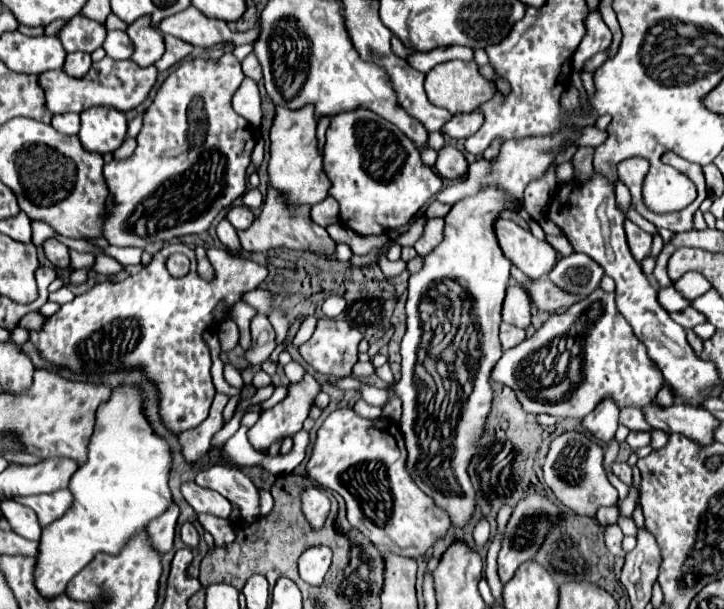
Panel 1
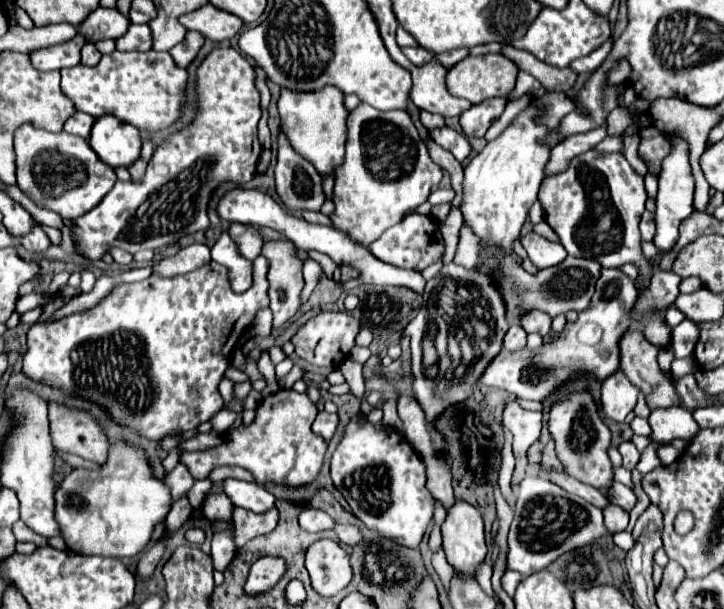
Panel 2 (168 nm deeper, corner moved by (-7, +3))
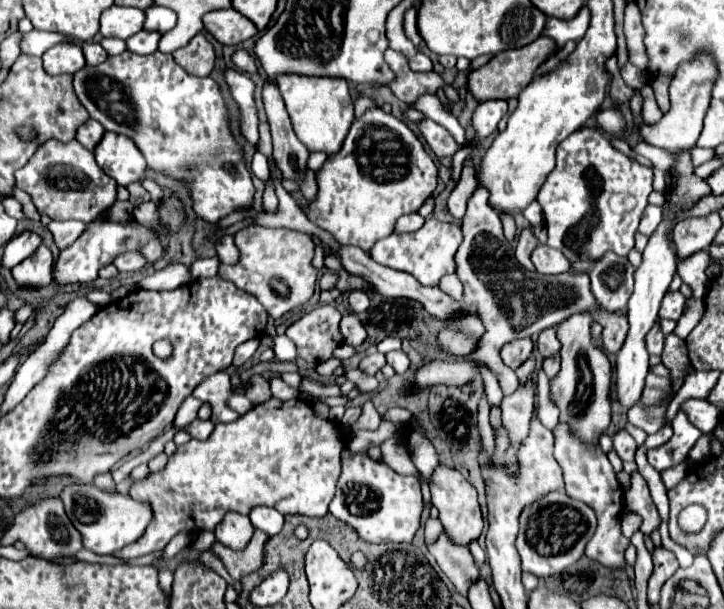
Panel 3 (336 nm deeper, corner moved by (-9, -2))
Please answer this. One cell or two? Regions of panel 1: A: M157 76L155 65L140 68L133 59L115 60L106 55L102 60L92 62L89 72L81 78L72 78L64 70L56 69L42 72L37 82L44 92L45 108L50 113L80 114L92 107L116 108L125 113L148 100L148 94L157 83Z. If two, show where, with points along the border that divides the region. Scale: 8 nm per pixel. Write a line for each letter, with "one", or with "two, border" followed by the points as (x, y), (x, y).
A: one

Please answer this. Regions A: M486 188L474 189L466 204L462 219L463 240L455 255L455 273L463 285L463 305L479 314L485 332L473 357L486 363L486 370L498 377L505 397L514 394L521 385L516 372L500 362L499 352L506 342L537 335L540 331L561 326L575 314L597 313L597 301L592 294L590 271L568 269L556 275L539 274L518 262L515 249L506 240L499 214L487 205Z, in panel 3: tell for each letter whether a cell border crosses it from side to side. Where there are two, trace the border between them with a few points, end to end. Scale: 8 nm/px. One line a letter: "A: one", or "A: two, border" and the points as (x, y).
A: one

